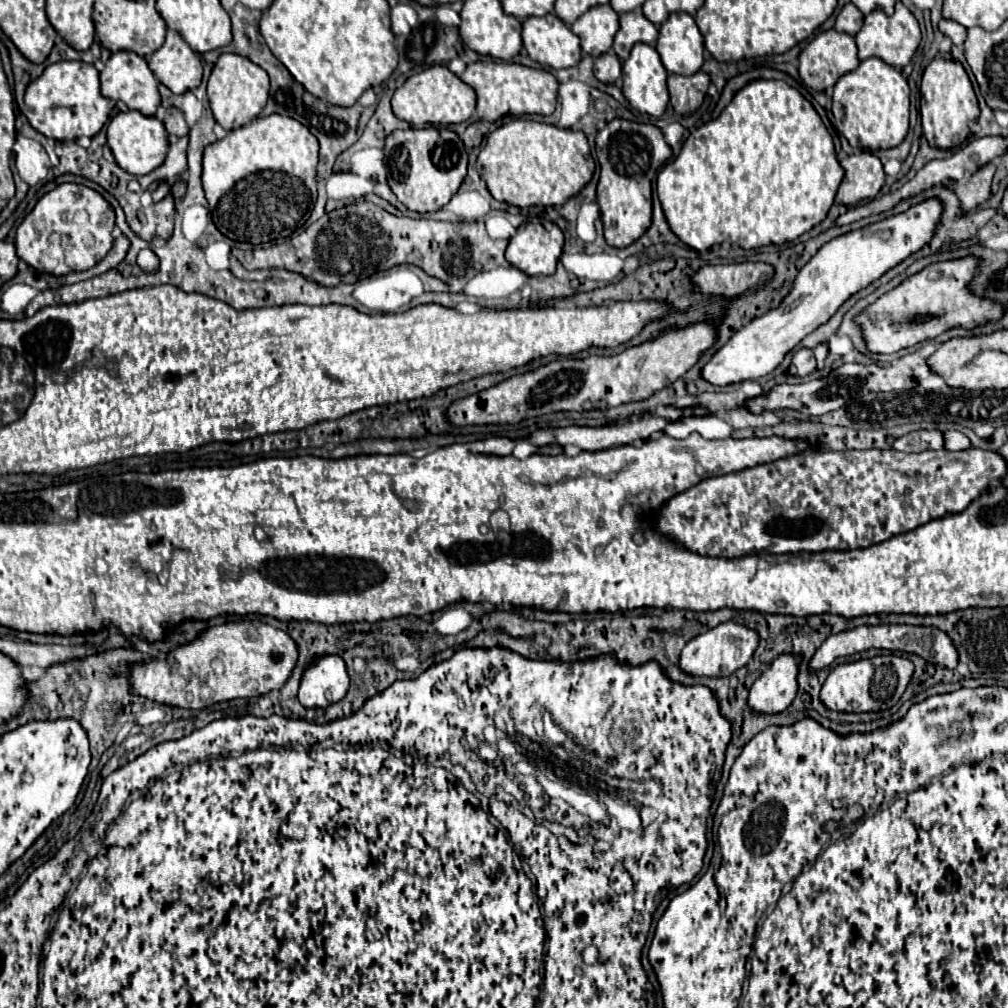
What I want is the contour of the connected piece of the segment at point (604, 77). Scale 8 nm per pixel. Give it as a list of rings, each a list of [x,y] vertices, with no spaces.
[[[603,53],[595,59],[593,71],[601,83],[615,83],[621,75],[621,61],[615,57],[615,53]]]

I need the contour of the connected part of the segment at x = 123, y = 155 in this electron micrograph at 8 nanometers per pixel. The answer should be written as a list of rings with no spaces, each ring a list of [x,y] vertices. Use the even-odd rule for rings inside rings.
[[[127,111],[117,113],[109,125],[107,125],[107,145],[113,151],[113,157],[121,169],[125,169],[131,175],[145,175],[157,169],[169,151],[167,131],[165,125],[157,117],[147,117],[139,111]]]

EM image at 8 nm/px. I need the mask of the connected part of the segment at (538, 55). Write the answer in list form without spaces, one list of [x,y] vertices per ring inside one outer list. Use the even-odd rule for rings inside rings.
[[[553,13],[523,21],[523,47],[533,61],[553,69],[573,67],[581,59],[579,37]]]

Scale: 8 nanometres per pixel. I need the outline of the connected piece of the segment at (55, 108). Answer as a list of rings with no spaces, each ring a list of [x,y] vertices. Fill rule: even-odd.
[[[57,61],[49,65],[25,91],[25,115],[33,129],[43,133],[49,139],[79,139],[79,137],[95,137],[101,127],[109,121],[109,115],[115,107],[115,101],[107,99],[99,91],[99,73],[93,65],[83,61]]]

